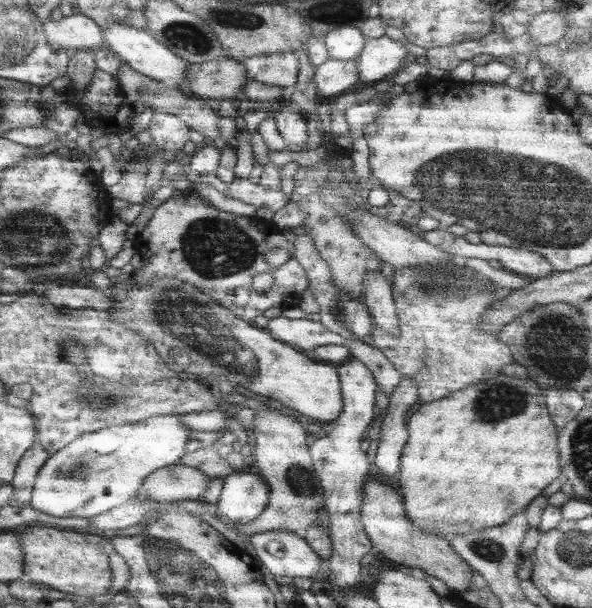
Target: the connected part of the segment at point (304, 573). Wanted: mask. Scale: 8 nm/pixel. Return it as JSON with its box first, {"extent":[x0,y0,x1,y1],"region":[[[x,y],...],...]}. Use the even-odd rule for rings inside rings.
{"extent":[250,531,326,580],"region":[[[269,531],[254,534],[250,537],[259,557],[259,564],[269,569],[274,576],[289,576],[289,578],[310,578],[312,580],[323,576],[326,563],[312,546],[297,533],[287,531]],[[267,546],[279,546],[281,556],[273,556]]]}

